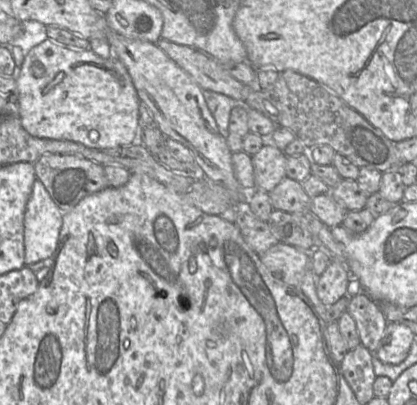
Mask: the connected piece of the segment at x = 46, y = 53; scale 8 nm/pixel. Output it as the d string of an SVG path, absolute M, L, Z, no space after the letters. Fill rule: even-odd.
M48 38L25 55L16 84L21 124L31 136L72 141L93 149L112 149L136 140L140 99L126 67L115 56L104 59L91 49L69 49Z

